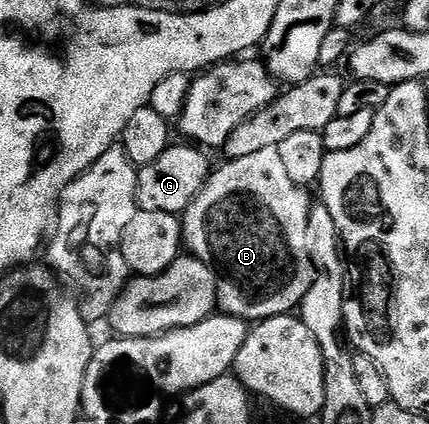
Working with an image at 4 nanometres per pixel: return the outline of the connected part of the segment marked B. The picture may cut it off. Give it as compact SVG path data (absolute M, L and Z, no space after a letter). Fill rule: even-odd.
M277 147L260 149L260 153L251 153L248 157L231 159L223 164L219 171L217 168L211 174L202 192L184 212L182 233L185 246L193 258L202 259L213 267L218 278L218 306L225 314L247 321L291 314L301 308L316 274L309 235L311 192L288 177L288 168Z

